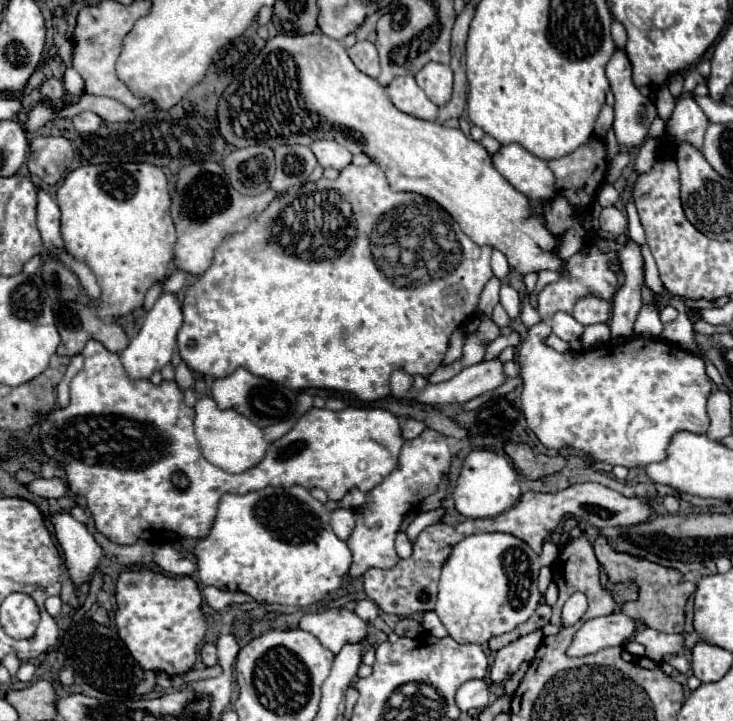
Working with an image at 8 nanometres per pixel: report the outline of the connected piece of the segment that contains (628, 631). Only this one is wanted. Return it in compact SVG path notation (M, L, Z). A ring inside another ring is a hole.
M611 613L605 617L589 619L583 627L575 633L571 647L567 647L569 657L583 657L593 655L601 649L623 645L635 633L635 621L623 613Z

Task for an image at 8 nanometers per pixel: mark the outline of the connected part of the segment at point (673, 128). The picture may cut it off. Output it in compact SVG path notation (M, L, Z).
M681 97L677 101L673 117L667 121L667 131L673 133L679 141L701 147L707 125L709 121L697 101L693 97Z

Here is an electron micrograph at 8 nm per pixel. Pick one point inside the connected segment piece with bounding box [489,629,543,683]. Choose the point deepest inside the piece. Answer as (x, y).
(507, 661)

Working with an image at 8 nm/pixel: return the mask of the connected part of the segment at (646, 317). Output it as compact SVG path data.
M647 303L641 307L637 319L635 319L635 333L641 337L657 339L663 331L663 323L659 319L661 307L657 303Z

